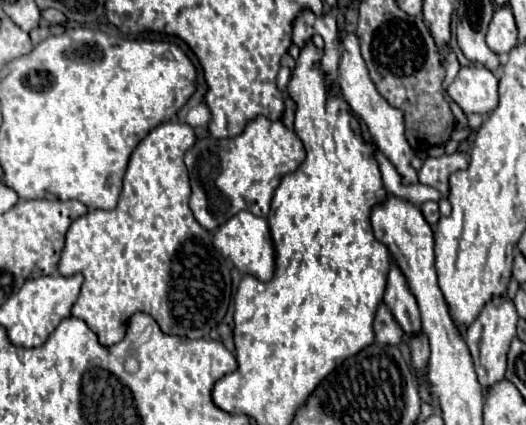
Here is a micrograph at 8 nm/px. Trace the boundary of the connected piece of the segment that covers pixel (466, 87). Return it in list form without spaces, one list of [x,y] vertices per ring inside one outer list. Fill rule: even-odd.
[[[464,66],[448,86],[448,96],[464,112],[488,114],[498,104],[498,78],[486,66]]]

